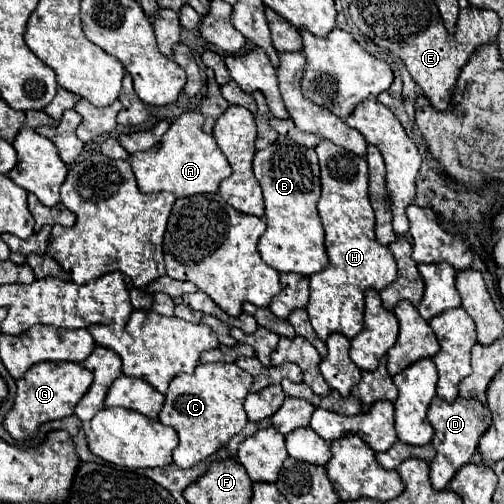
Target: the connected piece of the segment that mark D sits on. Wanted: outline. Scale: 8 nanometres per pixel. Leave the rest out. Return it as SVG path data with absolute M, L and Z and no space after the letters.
M435 396L427 408L427 420L435 430L433 446L437 450L435 458L431 460L431 484L435 490L443 490L449 486L455 472L463 464L467 464L471 460L471 456L475 454L481 434L491 424L491 412L485 404L471 404L471 400L459 400L459 398L455 402L447 404L447 402L439 400L439 396Z

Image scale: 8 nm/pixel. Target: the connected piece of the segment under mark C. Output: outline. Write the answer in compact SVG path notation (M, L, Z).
M197 364L193 374L179 374L171 380L169 392L165 394L165 404L159 414L159 422L165 426L171 426L179 434L179 446L173 450L173 462L179 468L191 468L217 452L221 446L225 446L235 434L239 434L247 424L247 414L243 410L243 400L249 394L251 388L251 374L241 370L237 364Z

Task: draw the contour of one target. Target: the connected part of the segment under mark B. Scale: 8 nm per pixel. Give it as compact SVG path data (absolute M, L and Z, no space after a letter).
M279 136L275 144L255 152L253 172L263 188L267 230L259 240L259 254L265 264L281 274L295 272L311 276L321 272L329 260L325 254L325 234L317 214L317 200L321 196L319 162L313 148L299 146L287 136Z

